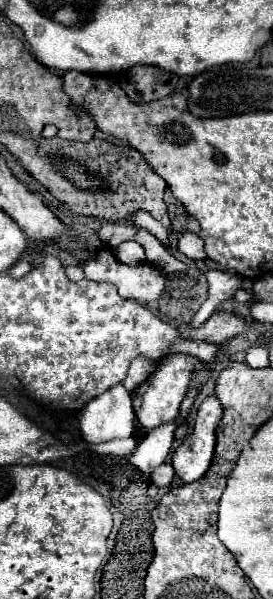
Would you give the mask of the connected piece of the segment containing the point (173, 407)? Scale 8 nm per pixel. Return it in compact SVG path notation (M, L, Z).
M172 353L170 357L162 357L156 361L158 367L152 373L152 377L148 377L148 381L144 381L144 385L138 385L132 391L132 403L134 403L134 413L136 413L136 421L148 431L148 429L156 429L156 425L174 421L180 415L180 405L188 393L188 385L192 385L192 377L196 373L196 365L204 365L198 357L186 355L186 353Z

